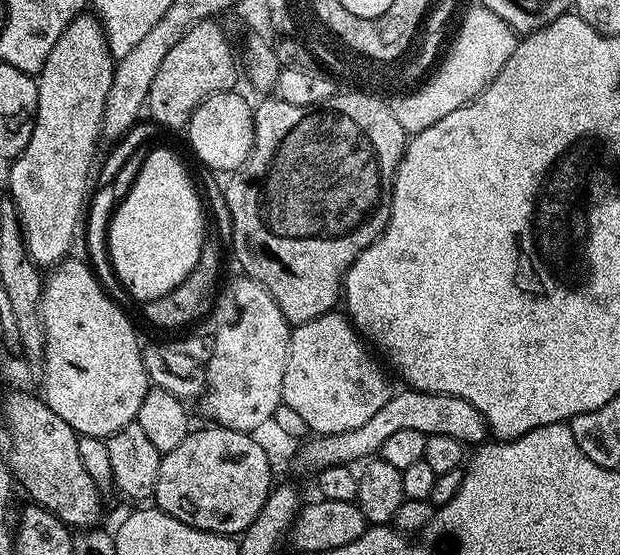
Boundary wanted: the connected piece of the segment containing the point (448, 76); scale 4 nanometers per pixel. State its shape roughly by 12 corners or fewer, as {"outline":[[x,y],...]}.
{"outline":[[472,17],[453,57],[392,102],[412,135],[478,97],[499,75],[513,30]]}

